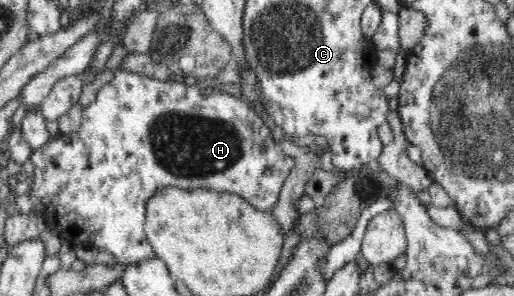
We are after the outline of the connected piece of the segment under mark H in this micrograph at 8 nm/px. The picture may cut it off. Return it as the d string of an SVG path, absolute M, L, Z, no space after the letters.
M118 70L116 76L114 76L114 80L108 86L103 86L98 91L98 96L96 96L94 102L90 103L90 106L83 108L82 126L77 128L80 136L72 136L70 134L70 140L72 140L70 144L64 144L64 142L56 144L58 137L52 137L52 150L54 152L50 150L50 144L42 146L40 149L32 150L33 153L31 154L30 161L34 165L34 174L32 176L32 184L29 188L32 191L32 196L28 196L28 194L17 196L16 207L22 210L22 214L26 214L26 212L31 213L30 210L38 210L38 213L42 212L44 214L43 217L46 219L46 224L56 226L58 234L62 238L68 238L74 245L96 246L96 249L114 255L117 262L124 265L140 263L143 260L156 257L155 250L146 239L146 233L144 233L145 210L147 200L158 189L164 188L164 186L172 185L183 189L204 188L212 189L213 191L234 193L244 197L254 208L272 211L278 202L284 181L288 178L290 172L292 172L296 161L281 152L276 140L272 137L270 128L260 119L256 110L249 106L249 103L222 90L212 91L214 91L214 94L210 94L208 98L202 98L202 90L198 86L186 86L186 83L177 77L163 81L126 70Z

